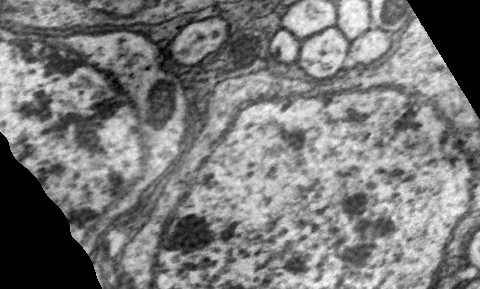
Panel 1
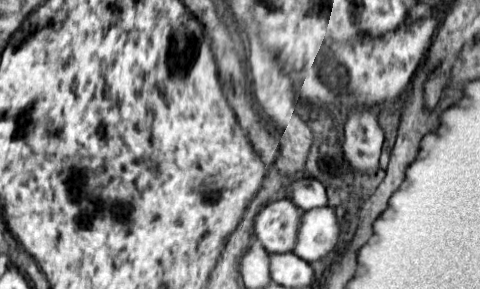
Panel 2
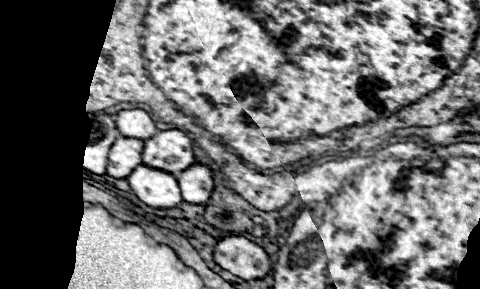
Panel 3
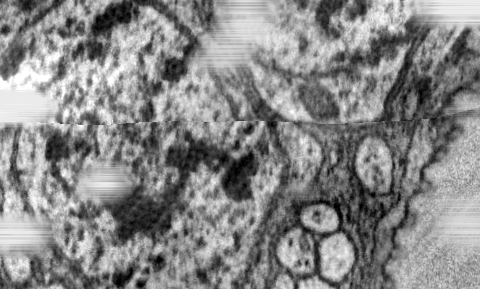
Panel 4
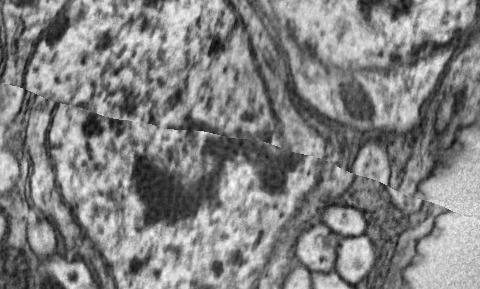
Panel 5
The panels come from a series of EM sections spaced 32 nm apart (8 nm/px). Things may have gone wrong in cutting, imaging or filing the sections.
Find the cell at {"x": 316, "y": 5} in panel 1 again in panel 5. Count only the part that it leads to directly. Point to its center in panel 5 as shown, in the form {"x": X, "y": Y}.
{"x": 354, "y": 256}

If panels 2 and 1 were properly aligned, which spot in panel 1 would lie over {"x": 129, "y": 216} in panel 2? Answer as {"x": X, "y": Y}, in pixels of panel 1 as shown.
{"x": 355, "y": 195}

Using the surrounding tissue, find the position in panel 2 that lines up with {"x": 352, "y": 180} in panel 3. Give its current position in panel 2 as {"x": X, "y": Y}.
{"x": 273, "y": 60}

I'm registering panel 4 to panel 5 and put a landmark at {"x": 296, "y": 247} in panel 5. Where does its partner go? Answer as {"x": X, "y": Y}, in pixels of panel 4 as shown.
{"x": 273, "y": 251}

